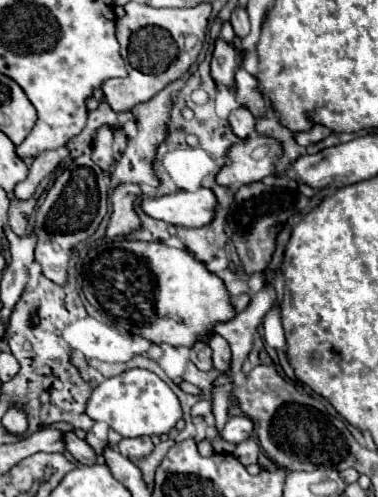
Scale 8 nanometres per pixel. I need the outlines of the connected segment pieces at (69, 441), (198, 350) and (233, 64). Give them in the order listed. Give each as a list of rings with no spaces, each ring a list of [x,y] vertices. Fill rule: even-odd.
[[[63,432],[63,442],[75,460],[79,460],[81,464],[87,464],[87,466],[95,464],[95,452],[91,450],[91,446],[85,440],[77,438],[75,432]]]
[[[197,340],[191,348],[189,348],[189,358],[191,362],[199,368],[199,370],[211,370],[213,364],[211,364],[211,348],[207,346],[207,342],[203,340]]]
[[[219,38],[215,42],[215,52],[211,58],[211,76],[215,82],[221,82],[231,88],[235,84],[233,82],[235,70],[237,70],[237,50],[233,48],[233,44]]]

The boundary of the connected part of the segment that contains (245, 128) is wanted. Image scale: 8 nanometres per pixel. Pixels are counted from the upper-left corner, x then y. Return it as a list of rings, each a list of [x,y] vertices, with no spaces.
[[[237,108],[235,116],[233,114],[229,116],[229,122],[231,122],[231,126],[235,126],[233,132],[241,134],[239,138],[247,138],[255,130],[255,118],[247,108]]]

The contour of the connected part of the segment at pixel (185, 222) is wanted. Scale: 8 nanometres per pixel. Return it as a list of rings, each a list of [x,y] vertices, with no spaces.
[[[199,188],[195,192],[179,190],[159,198],[143,198],[141,210],[151,218],[165,220],[167,224],[199,228],[213,220],[215,204],[215,194],[207,188]]]

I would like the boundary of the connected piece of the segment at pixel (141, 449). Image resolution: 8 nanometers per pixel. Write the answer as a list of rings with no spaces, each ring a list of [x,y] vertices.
[[[149,436],[123,438],[123,440],[117,444],[117,450],[119,450],[123,456],[135,460],[135,458],[143,458],[143,456],[151,454],[151,450],[153,450],[153,442],[151,442]]]

